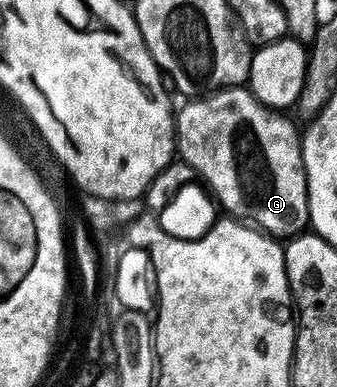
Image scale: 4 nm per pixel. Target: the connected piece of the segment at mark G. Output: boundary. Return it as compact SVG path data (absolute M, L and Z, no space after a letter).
M246 86L225 87L223 88L222 91L212 91L210 95L204 95L202 97L195 97L195 98L192 98L190 101L187 101L184 103L187 103L187 104L185 104L184 107L181 109L178 108L177 114L175 116L175 142L177 144L177 155L178 155L178 158L182 160L182 162L188 163L188 165L192 167L192 169L196 173L196 176L198 176L198 178L202 180L207 190L211 192L216 204L218 204L218 206L222 208L222 210L224 207L224 209L227 210L224 212L226 212L228 216L234 217L245 223L250 223L252 227L258 227L259 230L265 232L266 235L274 235L275 238L280 241L286 241L300 234L300 232L302 232L304 228L308 226L308 223L309 223L309 201L307 200L307 178L305 177L305 161L303 160L303 148L301 146L300 129L298 130L297 128L295 128L294 125L291 124L290 121L287 120L285 116L283 116L286 114L280 113L278 110L269 108L265 106L265 104L257 102L254 95L251 94L250 90L248 90Z

